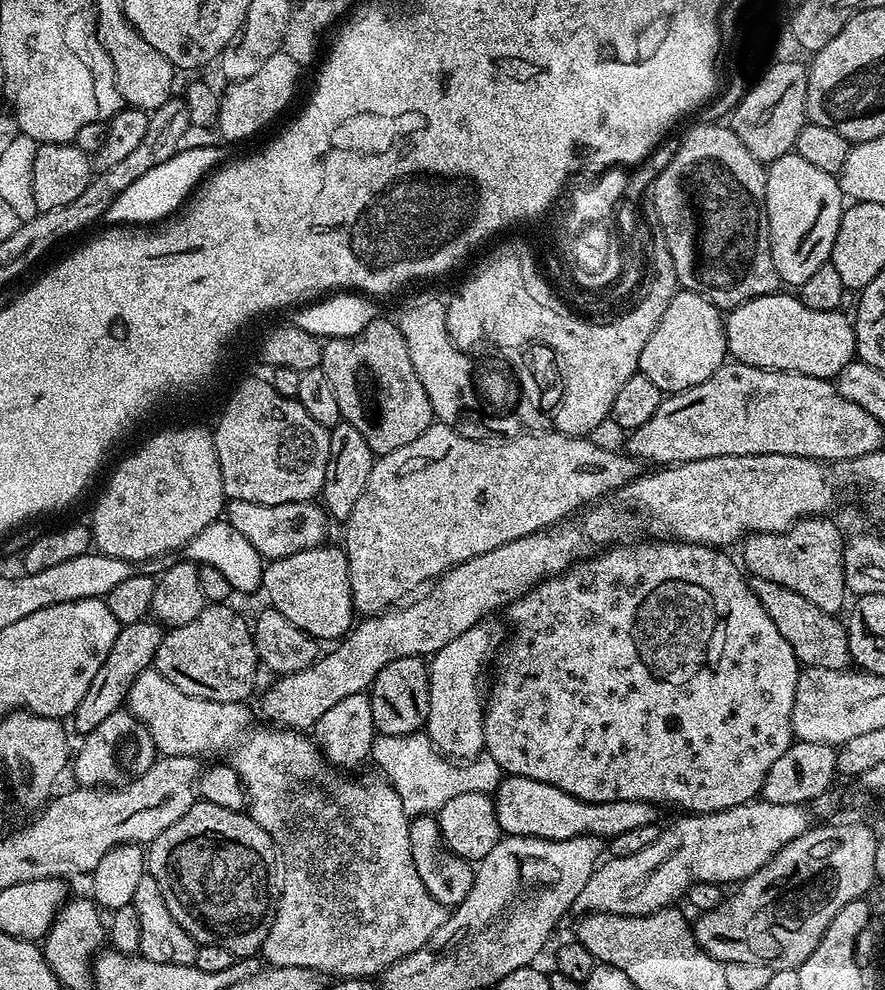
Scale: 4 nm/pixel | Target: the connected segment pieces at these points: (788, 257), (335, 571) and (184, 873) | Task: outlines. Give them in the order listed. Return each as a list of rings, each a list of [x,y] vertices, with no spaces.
[[[794,150],[787,152],[782,158],[773,160],[767,165],[768,181],[766,182],[766,198],[764,209],[768,215],[768,237],[772,243],[774,266],[778,270],[781,281],[785,285],[798,286],[818,270],[818,266],[829,263],[834,246],[834,238],[838,234],[840,219],[846,207],[846,197],[840,188],[839,179],[826,170],[818,170],[806,162]]]
[[[325,542],[317,548],[298,550],[298,554],[286,554],[286,558],[271,561],[264,570],[262,592],[268,595],[267,603],[282,614],[282,618],[290,618],[298,630],[302,630],[313,641],[339,641],[348,635],[354,627],[354,609],[352,606],[352,591],[350,590],[350,574],[348,573],[348,556],[343,547],[331,548],[331,543]]]
[[[197,799],[196,803],[190,806],[190,810],[186,810],[186,814],[182,814],[182,818],[178,818],[178,822],[174,822],[174,826],[166,826],[166,830],[162,830],[162,834],[158,834],[158,838],[154,838],[151,844],[147,845],[146,872],[147,875],[154,878],[154,882],[158,882],[158,886],[166,898],[166,906],[170,906],[170,914],[174,914],[174,918],[178,918],[178,926],[182,926],[182,930],[191,934],[196,939],[197,945],[226,946],[226,950],[230,950],[233,957],[236,958],[254,956],[263,949],[266,934],[270,934],[270,926],[276,917],[276,901],[280,894],[278,853],[270,834],[266,830],[262,830],[262,826],[258,826],[258,822],[254,822],[254,818],[248,815],[247,811],[226,810],[226,806],[214,806],[214,802]]]

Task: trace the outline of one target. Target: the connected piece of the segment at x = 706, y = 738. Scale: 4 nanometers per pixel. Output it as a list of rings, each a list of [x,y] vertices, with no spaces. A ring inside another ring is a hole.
[[[648,538],[648,539],[645,539],[645,540],[644,540],[644,541],[643,541],[643,542],[644,542],[644,543],[645,543],[645,544],[632,544],[632,543],[633,543],[633,542],[625,542],[625,543],[623,543],[623,544],[621,544],[621,545],[619,545],[619,546],[613,546],[613,547],[611,547],[611,548],[609,548],[609,549],[607,549],[607,550],[604,550],[604,551],[601,551],[601,552],[600,552],[600,553],[599,553],[599,554],[593,554],[593,555],[591,555],[591,556],[589,556],[589,557],[587,557],[587,558],[585,558],[585,559],[583,559],[583,560],[581,560],[581,561],[579,561],[579,562],[577,562],[577,563],[575,563],[575,564],[573,564],[573,565],[572,565],[572,567],[571,567],[571,568],[569,568],[569,569],[568,569],[568,571],[566,571],[566,572],[562,572],[562,573],[560,573],[560,575],[558,575],[558,576],[551,576],[551,578],[550,578],[550,579],[548,579],[548,580],[544,580],[544,581],[543,581],[543,582],[542,582],[542,583],[540,583],[540,584],[538,584],[538,585],[536,585],[536,587],[534,587],[534,588],[532,588],[532,589],[531,589],[531,590],[529,590],[529,592],[528,592],[528,593],[527,593],[527,594],[525,594],[525,596],[519,596],[519,597],[518,597],[518,598],[517,598],[517,599],[516,599],[516,601],[514,601],[514,602],[513,602],[513,604],[509,604],[509,605],[508,605],[508,607],[507,607],[507,609],[506,609],[506,615],[508,615],[508,620],[509,620],[509,622],[510,622],[510,623],[512,623],[512,637],[510,637],[510,638],[509,638],[509,640],[508,640],[508,637],[507,637],[507,640],[506,640],[506,643],[505,643],[505,644],[504,644],[504,645],[503,645],[503,648],[502,648],[502,651],[501,651],[501,652],[500,652],[500,653],[499,653],[499,656],[498,656],[498,663],[497,663],[497,664],[496,664],[496,665],[495,665],[495,668],[494,668],[494,676],[495,676],[495,672],[496,672],[496,681],[494,681],[494,682],[493,682],[493,684],[492,684],[492,681],[491,681],[491,684],[490,684],[490,691],[489,691],[489,692],[488,692],[488,693],[487,693],[487,696],[486,696],[486,707],[485,707],[485,709],[484,709],[484,752],[485,752],[485,753],[486,753],[486,755],[488,755],[488,756],[489,756],[489,757],[490,757],[490,758],[494,758],[494,762],[498,762],[498,766],[499,766],[499,767],[500,767],[500,768],[501,768],[501,770],[503,770],[503,771],[504,771],[504,772],[505,772],[505,773],[506,773],[506,774],[507,774],[507,775],[509,775],[509,776],[521,776],[521,777],[522,777],[522,778],[534,778],[534,779],[535,779],[535,780],[537,780],[537,781],[538,781],[538,782],[546,782],[546,783],[547,783],[547,784],[549,784],[549,785],[550,785],[550,786],[558,786],[558,790],[566,790],[566,794],[570,794],[570,795],[571,795],[571,796],[573,796],[573,797],[574,797],[574,798],[578,798],[578,799],[579,799],[579,800],[585,800],[585,801],[586,801],[586,802],[590,802],[590,803],[591,803],[591,804],[601,804],[601,803],[602,803],[602,802],[618,802],[618,801],[619,801],[619,800],[641,800],[641,801],[642,801],[642,802],[646,802],[646,803],[647,803],[647,804],[655,804],[655,805],[657,805],[657,806],[663,806],[663,804],[673,804],[673,806],[674,806],[674,807],[676,807],[676,808],[681,808],[681,809],[680,809],[680,810],[679,810],[679,811],[680,811],[680,812],[681,812],[681,813],[684,813],[684,814],[695,814],[695,813],[698,813],[698,812],[717,812],[717,811],[718,811],[718,810],[726,810],[726,809],[727,809],[727,808],[733,808],[733,807],[734,807],[734,806],[742,806],[742,805],[743,805],[743,804],[751,804],[751,803],[752,803],[752,801],[753,801],[753,800],[755,800],[755,799],[757,799],[757,797],[759,797],[759,796],[760,796],[760,795],[761,795],[761,793],[763,793],[763,790],[764,790],[764,783],[765,783],[765,782],[766,782],[766,774],[770,774],[770,766],[774,766],[774,762],[778,762],[778,758],[782,758],[782,754],[786,754],[786,750],[787,750],[787,749],[788,749],[788,748],[789,748],[789,746],[791,746],[791,745],[792,745],[792,743],[793,743],[793,742],[794,742],[794,737],[793,737],[793,735],[792,735],[792,715],[793,715],[793,714],[794,714],[794,698],[795,698],[795,694],[796,694],[796,691],[797,691],[797,690],[798,690],[798,678],[799,678],[799,677],[800,677],[800,674],[801,674],[801,671],[802,671],[802,665],[801,665],[801,663],[800,663],[800,661],[799,661],[799,660],[797,660],[797,659],[796,659],[796,656],[795,656],[795,654],[794,654],[794,650],[792,650],[792,649],[791,649],[791,646],[790,646],[790,642],[786,642],[786,638],[782,638],[782,634],[781,634],[781,633],[780,633],[780,631],[778,631],[778,626],[774,626],[774,622],[770,622],[770,614],[766,614],[766,610],[762,610],[762,602],[758,602],[758,598],[757,598],[757,597],[756,597],[756,595],[755,595],[755,594],[754,594],[754,590],[753,590],[753,589],[752,589],[752,586],[751,586],[751,583],[750,583],[750,580],[749,580],[749,577],[748,577],[748,576],[747,576],[747,575],[745,575],[745,573],[744,573],[744,572],[743,572],[743,571],[742,571],[742,568],[741,568],[741,565],[740,565],[740,564],[739,564],[739,563],[737,563],[737,561],[736,561],[736,564],[737,564],[737,565],[736,565],[736,564],[735,564],[735,562],[734,562],[734,561],[732,561],[732,560],[731,560],[731,558],[730,558],[730,557],[728,557],[728,556],[727,556],[727,555],[728,555],[728,554],[729,554],[729,553],[728,553],[728,552],[727,552],[727,551],[724,551],[724,550],[721,550],[721,549],[718,549],[718,548],[710,548],[710,547],[708,547],[708,545],[707,545],[707,544],[682,544],[682,543],[680,543],[680,541],[679,541],[679,540],[658,540],[658,539],[655,539],[655,538]]]

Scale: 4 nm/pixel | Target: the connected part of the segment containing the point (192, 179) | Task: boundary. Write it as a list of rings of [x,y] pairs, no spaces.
[[[216,146],[186,148],[179,149],[166,162],[154,166],[136,182],[132,182],[107,208],[103,221],[110,226],[142,226],[160,218],[167,219],[166,216],[170,213],[173,215],[197,186],[226,158],[223,150]]]

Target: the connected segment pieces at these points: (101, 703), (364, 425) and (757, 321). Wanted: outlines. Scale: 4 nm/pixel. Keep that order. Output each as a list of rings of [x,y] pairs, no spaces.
[[[152,618],[130,622],[121,627],[118,638],[114,638],[110,654],[106,654],[106,662],[102,662],[102,670],[94,674],[94,682],[90,682],[90,690],[86,690],[86,698],[78,702],[71,714],[70,728],[73,733],[80,732],[81,737],[88,736],[94,730],[98,730],[98,726],[106,722],[110,714],[125,707],[128,691],[136,676],[153,667],[158,646],[162,646],[164,633],[165,629]]]
[[[377,318],[358,334],[325,339],[319,367],[334,386],[341,417],[363,434],[366,446],[376,456],[410,446],[434,423],[430,398],[414,374],[414,362],[410,362],[399,323]]]
[[[781,290],[759,296],[727,313],[724,333],[728,343],[728,356],[737,364],[768,368],[771,372],[797,372],[831,381],[856,356],[856,335],[852,329],[852,320],[844,317],[840,310],[810,310],[801,302],[799,295],[787,296],[786,292]]]

